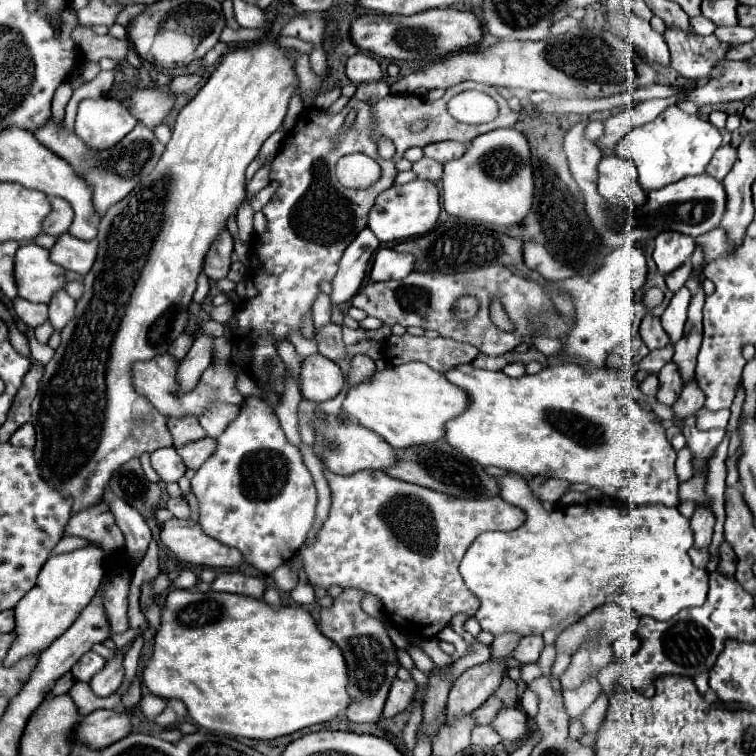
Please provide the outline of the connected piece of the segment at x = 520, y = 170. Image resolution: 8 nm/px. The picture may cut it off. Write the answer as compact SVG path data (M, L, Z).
M496 129L484 133L468 145L462 157L444 163L442 203L454 217L510 227L528 215L532 201L534 179L530 147L526 137L516 129Z

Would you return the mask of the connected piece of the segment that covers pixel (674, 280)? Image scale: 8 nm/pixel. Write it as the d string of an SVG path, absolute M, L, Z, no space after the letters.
M686 261L686 263L682 265L682 269L676 269L676 273L670 273L670 277L666 277L668 289L670 289L672 293L676 293L676 291L686 283L686 279L690 277L690 273L692 273L692 267L690 267L690 261Z

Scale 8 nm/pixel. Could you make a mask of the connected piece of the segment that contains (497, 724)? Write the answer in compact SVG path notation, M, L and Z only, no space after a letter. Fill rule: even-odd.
M502 709L492 721L492 727L510 743L522 743L530 735L530 719L520 709Z

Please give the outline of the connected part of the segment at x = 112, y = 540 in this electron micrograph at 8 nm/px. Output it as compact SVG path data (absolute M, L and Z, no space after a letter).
M96 503L80 513L74 513L66 525L64 535L82 537L90 543L102 546L106 553L124 547L124 536L108 513L106 503Z

